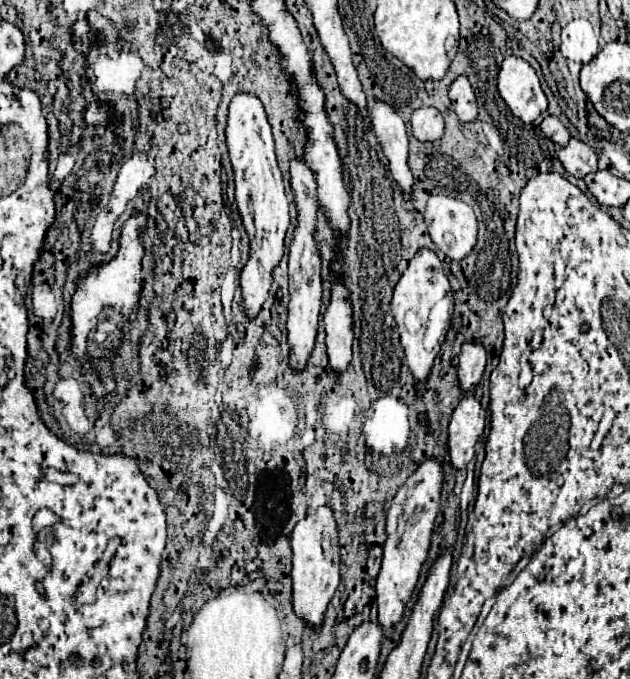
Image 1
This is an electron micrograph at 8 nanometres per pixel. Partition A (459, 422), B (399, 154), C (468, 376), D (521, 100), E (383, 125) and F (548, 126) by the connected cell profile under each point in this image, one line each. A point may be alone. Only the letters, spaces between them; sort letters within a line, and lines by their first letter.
A
B E
C
D
F

